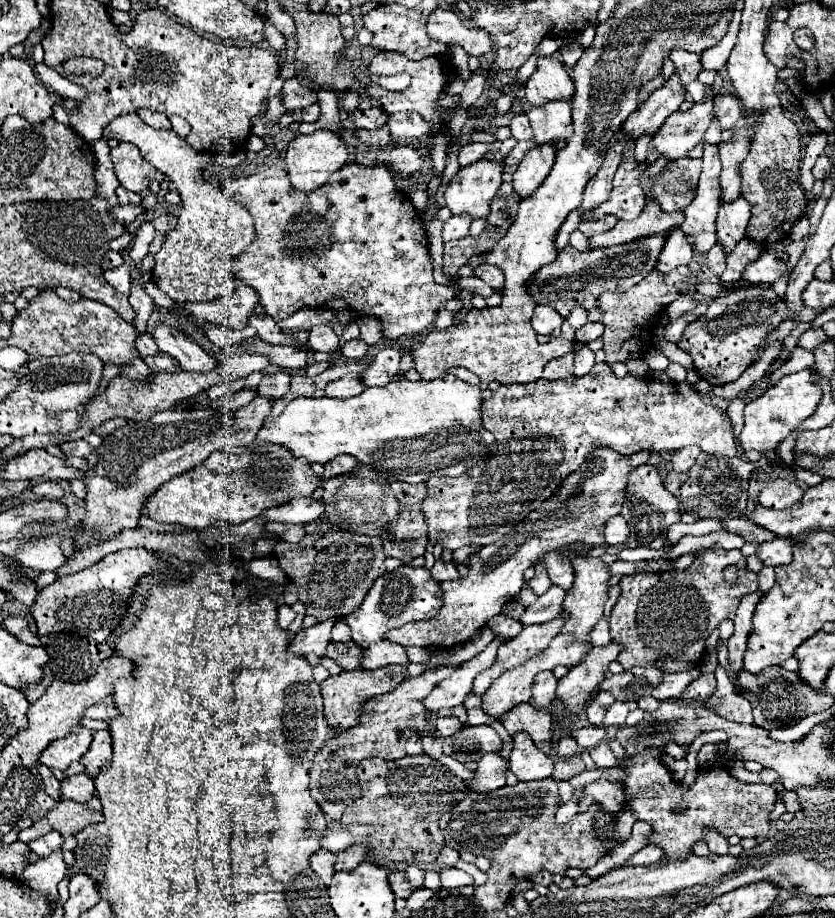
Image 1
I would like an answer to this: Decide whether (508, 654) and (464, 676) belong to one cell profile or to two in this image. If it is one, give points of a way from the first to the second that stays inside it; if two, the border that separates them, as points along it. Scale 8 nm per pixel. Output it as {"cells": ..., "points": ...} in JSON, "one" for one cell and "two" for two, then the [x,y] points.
{"cells":"two","points":[[492,667],[495,664],[495,659],[497,659],[499,647],[506,640]]}

